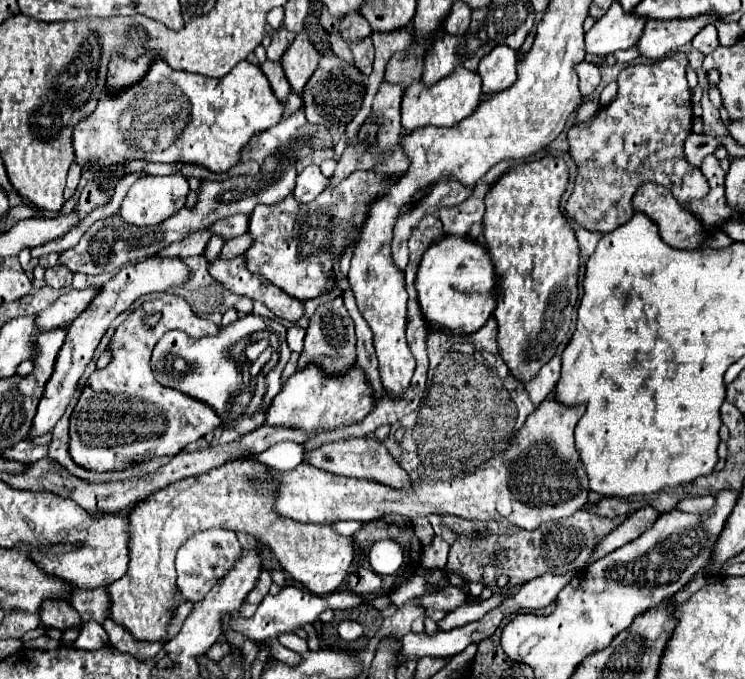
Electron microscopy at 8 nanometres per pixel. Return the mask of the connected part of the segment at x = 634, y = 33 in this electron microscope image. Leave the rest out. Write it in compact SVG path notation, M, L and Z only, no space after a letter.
M614 1L608 13L600 17L586 33L586 53L608 55L620 49L630 49L640 39L644 25L644 17L636 17L636 13L624 13L620 3Z

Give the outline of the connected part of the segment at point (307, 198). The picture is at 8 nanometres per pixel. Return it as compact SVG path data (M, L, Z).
M308 165L298 175L296 189L294 189L294 199L300 201L300 203L310 203L326 189L326 183L328 183L328 179L322 175L320 167L318 165Z

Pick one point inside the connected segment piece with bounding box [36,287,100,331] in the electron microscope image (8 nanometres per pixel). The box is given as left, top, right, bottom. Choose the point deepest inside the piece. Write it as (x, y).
(68, 306)

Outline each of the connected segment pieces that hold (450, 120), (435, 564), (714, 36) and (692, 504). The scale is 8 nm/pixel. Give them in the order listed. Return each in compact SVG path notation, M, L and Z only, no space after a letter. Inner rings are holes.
M456 69L448 77L440 79L440 83L430 87L426 87L422 81L416 81L404 91L404 97L402 97L402 127L408 131L424 125L452 127L476 109L480 93L482 93L480 75L466 69Z
M434 539L430 545L422 549L422 567L426 569L444 569L448 557L448 543L442 539Z
M712 25L704 27L704 29L692 39L692 45L694 45L700 53L704 53L704 55L712 53L712 51L720 45L720 43L718 43L718 33L716 33L716 29L714 29Z
M688 497L678 503L676 509L688 511L688 513L708 513L714 507L714 497Z

